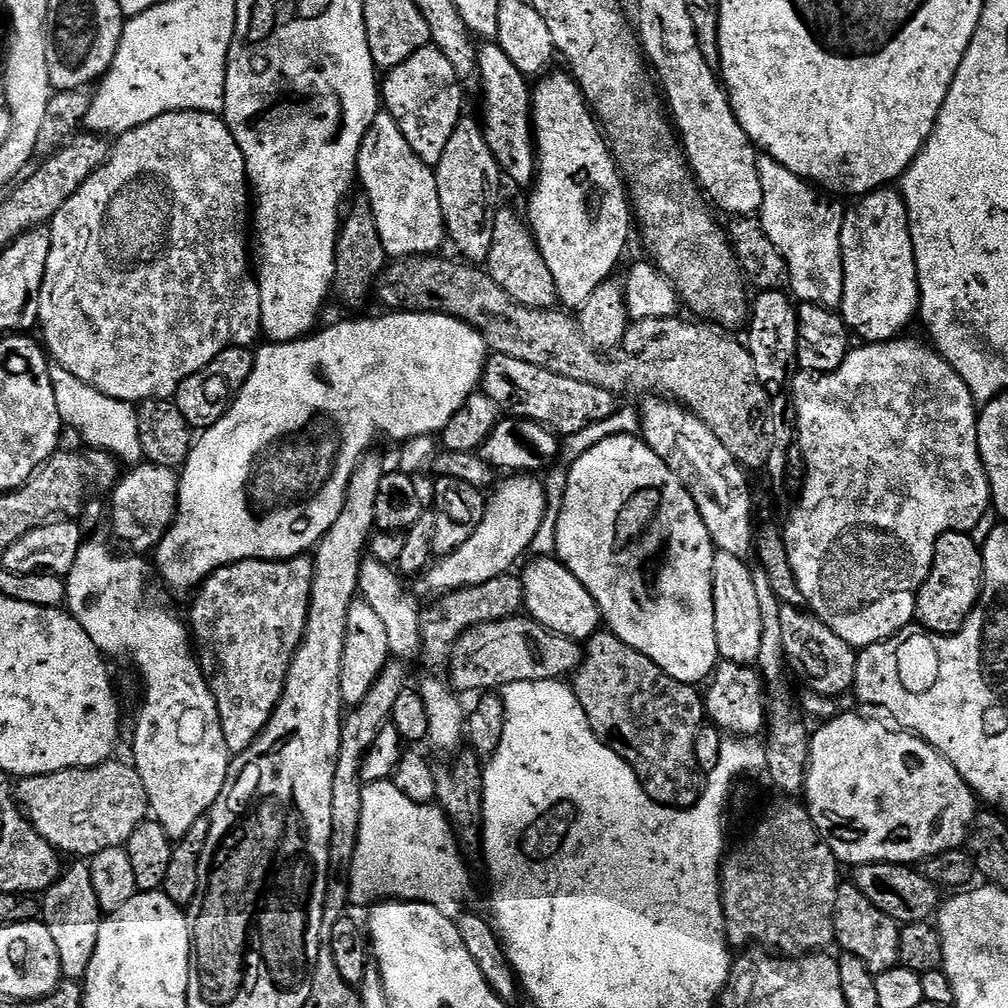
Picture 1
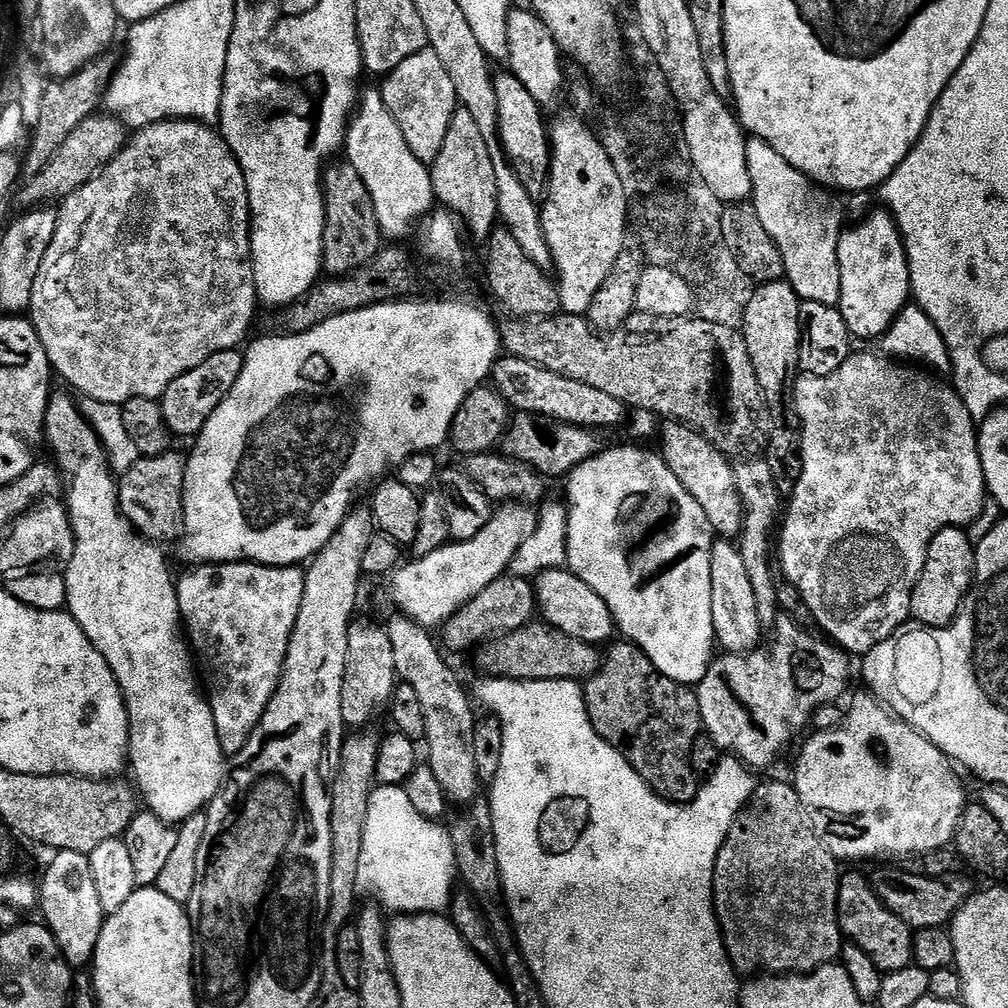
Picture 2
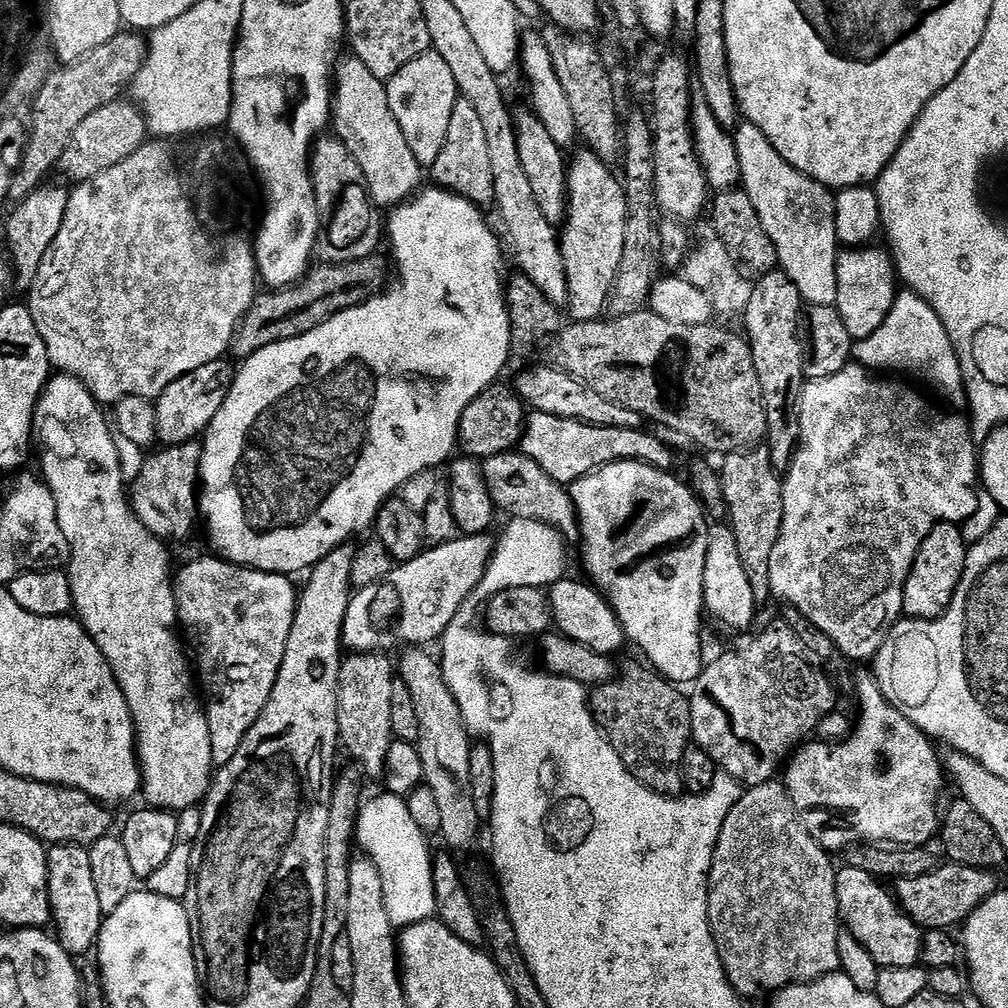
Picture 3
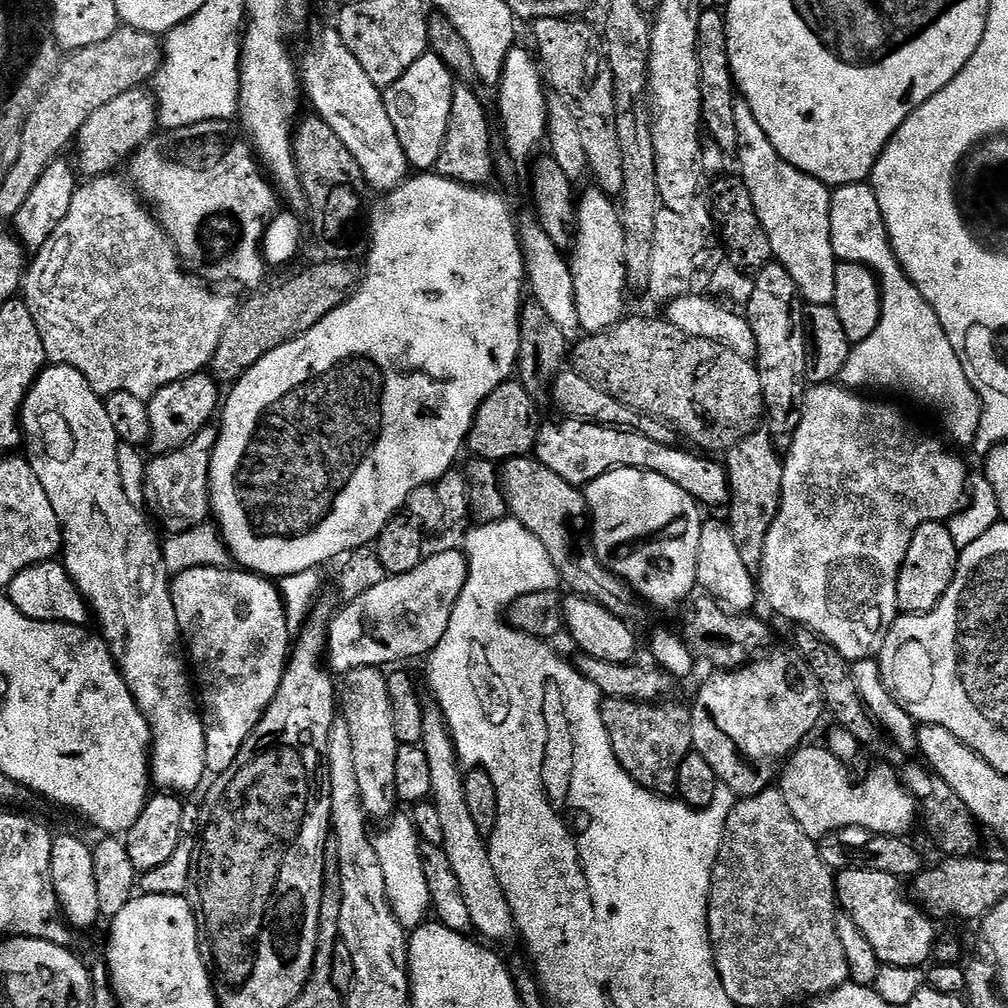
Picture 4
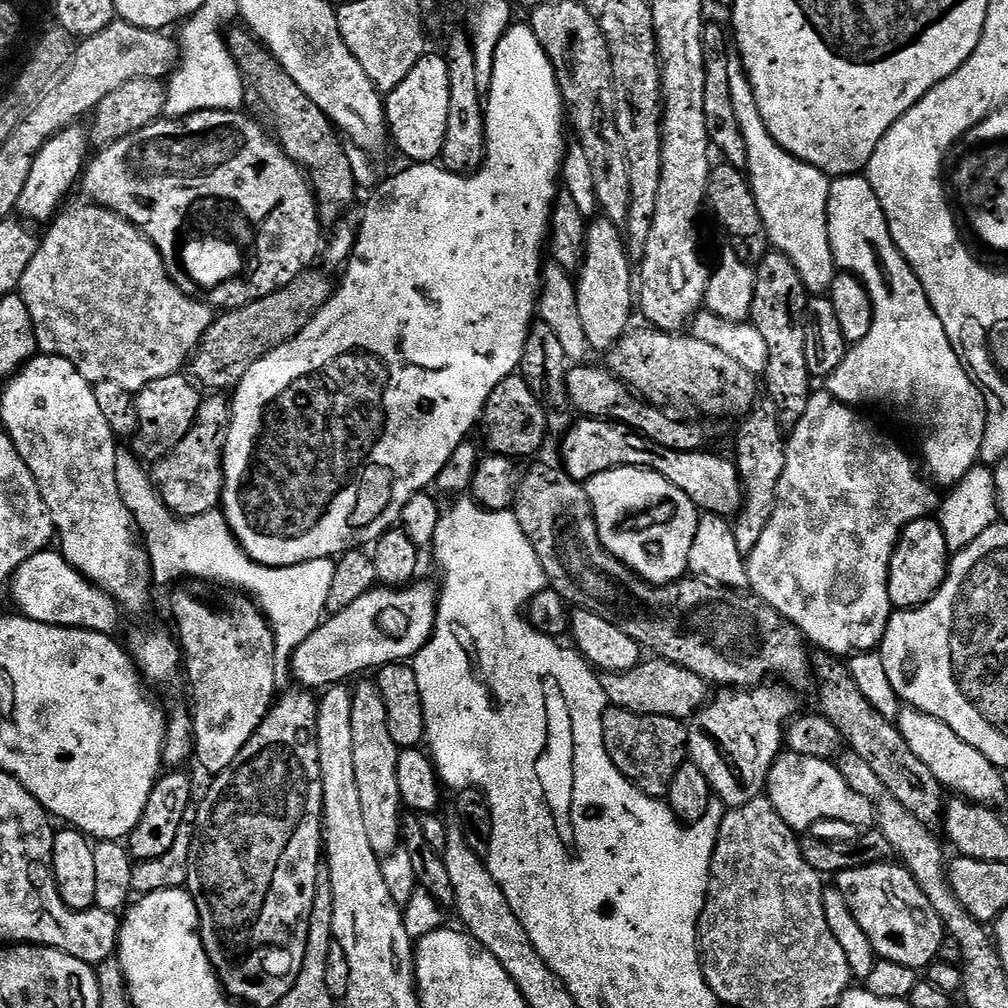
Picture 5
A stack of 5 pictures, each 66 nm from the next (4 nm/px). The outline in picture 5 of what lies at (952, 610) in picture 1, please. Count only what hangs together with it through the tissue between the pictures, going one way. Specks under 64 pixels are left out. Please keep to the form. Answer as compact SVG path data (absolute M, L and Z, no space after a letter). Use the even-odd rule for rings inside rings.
M925 518L910 522L910 526L906 526L904 533L900 535L890 560L888 589L893 609L918 608L930 598L934 598L934 594L948 577L949 563L950 551L939 519Z

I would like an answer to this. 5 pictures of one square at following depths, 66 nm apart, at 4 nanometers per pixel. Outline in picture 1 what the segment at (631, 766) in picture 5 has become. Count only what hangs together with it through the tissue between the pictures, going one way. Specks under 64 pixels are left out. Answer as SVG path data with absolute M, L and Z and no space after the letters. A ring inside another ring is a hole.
M610 631L595 632L583 649L584 661L571 677L570 687L586 710L592 733L632 767L651 800L667 808L694 808L706 787L695 757L695 739L706 724L701 689L670 678L646 654L626 646Z

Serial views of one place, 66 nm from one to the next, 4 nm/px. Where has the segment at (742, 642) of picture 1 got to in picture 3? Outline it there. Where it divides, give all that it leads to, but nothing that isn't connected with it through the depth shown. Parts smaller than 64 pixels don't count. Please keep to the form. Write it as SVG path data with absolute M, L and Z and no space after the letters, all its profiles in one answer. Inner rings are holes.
M713 523L708 530L708 549L706 550L706 574L704 575L704 607L707 615L712 616L720 624L733 628L736 632L744 632L752 624L758 605L754 598L754 590L750 590L750 582L746 578L746 570L742 570L742 558L738 558L738 542L734 542L734 534L727 523Z

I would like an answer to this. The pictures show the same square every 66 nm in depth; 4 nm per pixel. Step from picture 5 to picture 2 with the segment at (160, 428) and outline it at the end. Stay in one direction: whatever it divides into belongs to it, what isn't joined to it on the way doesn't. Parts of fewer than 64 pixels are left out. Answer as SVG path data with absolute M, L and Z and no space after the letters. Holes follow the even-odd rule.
M231 348L225 352L219 352L210 357L202 366L174 378L170 386L165 390L162 399L159 401L161 410L168 423L168 429L171 430L173 437L180 436L195 437L204 428L214 410L234 390L234 382L242 374L244 365L244 352Z

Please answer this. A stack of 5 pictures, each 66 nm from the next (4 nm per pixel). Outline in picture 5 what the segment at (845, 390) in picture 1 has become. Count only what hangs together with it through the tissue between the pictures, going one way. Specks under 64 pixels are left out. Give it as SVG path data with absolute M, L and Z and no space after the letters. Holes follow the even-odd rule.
M826 390L813 391L809 396L806 414L802 414L798 426L791 428L786 440L786 466L782 470L782 478L778 478L774 514L770 514L770 522L766 522L766 530L762 533L758 546L754 546L754 550L746 557L748 588L790 621L803 634L809 645L815 646L821 652L830 652L841 658L879 649L886 634L888 619L894 611L890 602L888 575L896 544L900 540L900 535L904 533L904 528L910 526L910 522L931 517L942 503L941 497L936 497L937 489L925 479L918 464L916 469L916 464L908 457L907 450L899 448L890 437L883 436L866 417L859 416L856 412L859 411L855 407L838 402Z

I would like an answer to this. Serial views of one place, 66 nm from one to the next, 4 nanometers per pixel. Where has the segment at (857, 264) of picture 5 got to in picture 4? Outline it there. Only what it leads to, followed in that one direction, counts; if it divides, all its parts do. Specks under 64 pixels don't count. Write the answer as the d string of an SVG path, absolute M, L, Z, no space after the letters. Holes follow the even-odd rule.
M871 183L843 184L832 192L830 242L834 246L837 261L864 264L876 273L876 279L880 282L882 302L880 324L874 330L874 334L870 334L870 338L853 347L852 353L848 355L846 366L840 371L839 383L853 390L889 388L892 392L905 392L906 395L913 396L920 404L932 404L934 411L941 412L940 420L948 431L947 439L953 445L975 445L984 413L980 395L976 393L974 386L970 386L970 378L966 378L966 370L962 370L962 362L958 362L958 354L954 354L954 346L950 346L950 338L946 338L946 330L942 330L942 322L938 322L938 314L934 314L930 302L926 302L926 298L918 294L918 286L914 286L914 282L910 282L910 278L902 270L892 249L886 222L882 218L882 210L878 210L878 198L874 194Z

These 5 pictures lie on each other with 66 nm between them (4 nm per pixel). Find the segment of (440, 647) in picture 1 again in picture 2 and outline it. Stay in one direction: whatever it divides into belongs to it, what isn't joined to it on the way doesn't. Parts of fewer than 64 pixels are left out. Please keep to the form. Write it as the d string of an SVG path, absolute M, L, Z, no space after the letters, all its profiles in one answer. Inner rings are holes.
M505 574L490 582L486 590L482 590L482 594L470 598L470 602L463 604L445 622L442 626L442 633L444 632L442 644L449 653L464 652L472 647L475 649L485 642L503 638L506 634L514 634L514 630L522 630L533 623L537 616L538 605L533 581L522 576Z

